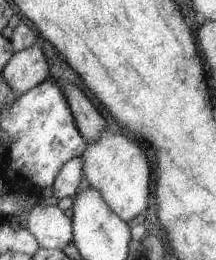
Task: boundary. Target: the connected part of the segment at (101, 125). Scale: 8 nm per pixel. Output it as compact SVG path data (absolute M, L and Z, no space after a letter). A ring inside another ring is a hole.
M61 82L61 88L67 96L67 104L71 106L71 112L75 116L75 124L77 124L81 136L85 138L85 144L95 144L101 138L101 132L105 130L105 120L93 108L89 98L85 94L81 94L75 86Z

